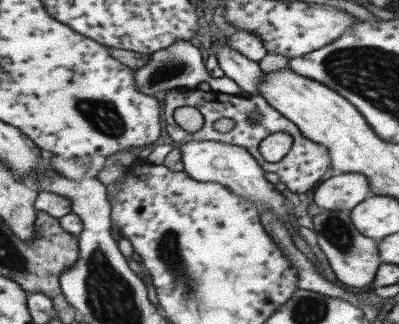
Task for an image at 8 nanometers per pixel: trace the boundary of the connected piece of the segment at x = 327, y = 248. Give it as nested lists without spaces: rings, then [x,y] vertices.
[[[321,209],[321,212],[311,220],[317,246],[325,255],[329,268],[331,268],[336,280],[341,282],[342,286],[347,286],[352,290],[364,286],[375,288],[373,278],[375,278],[375,272],[381,264],[379,251],[377,251],[377,241],[357,232],[355,225],[351,223],[349,214],[351,214],[351,211],[348,210]]]

